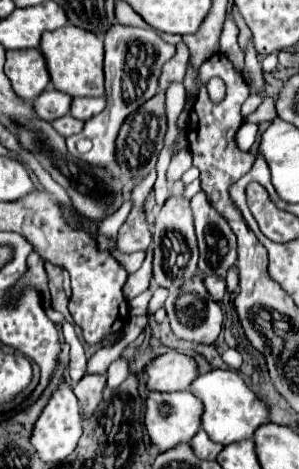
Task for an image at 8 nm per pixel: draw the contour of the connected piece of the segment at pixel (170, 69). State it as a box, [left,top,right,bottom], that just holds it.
[160,43,190,89]

